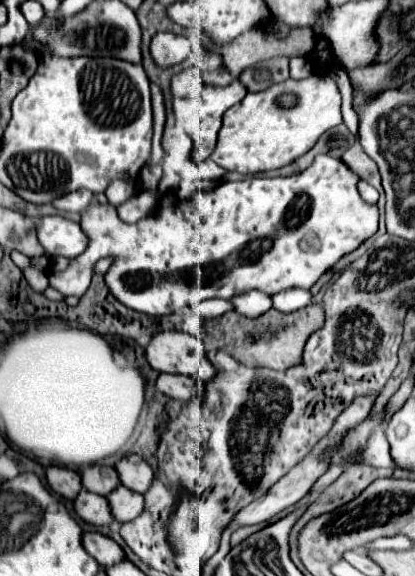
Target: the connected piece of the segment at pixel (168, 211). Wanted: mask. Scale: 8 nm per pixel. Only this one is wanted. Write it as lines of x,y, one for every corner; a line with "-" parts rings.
317,156
307,170
285,178
245,178
239,182
223,182
209,192
193,194
191,200
179,200
177,204
169,202
169,194
163,194
153,214
135,224
123,222
117,216
115,206
93,202
81,214
81,228
89,236
87,250
73,258
65,270
53,272
49,276
49,286
63,296
83,296
83,290
93,276
93,264
99,258
111,256
113,264
103,276
107,288
111,288
111,294
121,304
149,316
169,316
191,302
207,298
231,300
249,290
259,290
269,296
285,288
309,290
343,254
355,250
363,240
377,232
377,206
361,200
357,180
359,176
343,160

